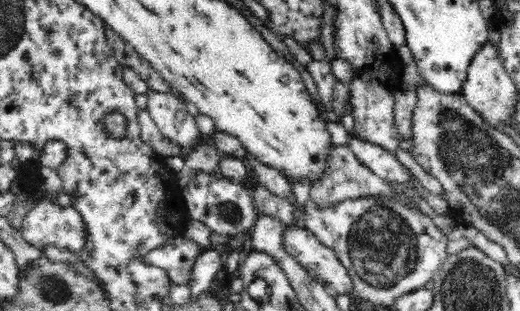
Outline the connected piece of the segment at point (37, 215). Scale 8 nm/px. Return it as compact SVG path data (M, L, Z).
M49 200L35 201L34 206L26 213L22 219L21 228L17 231L21 233L21 238L27 245L41 250L45 245L55 245L59 250L79 253L86 243L86 229L79 211L72 205L63 207L55 205Z

